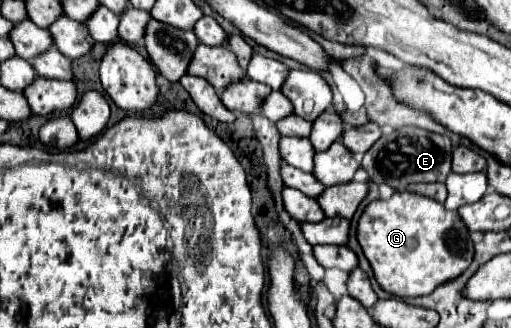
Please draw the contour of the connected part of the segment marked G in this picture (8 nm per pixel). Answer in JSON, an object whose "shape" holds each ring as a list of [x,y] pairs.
{"shape":[[[396,190],[388,200],[370,202],[358,220],[356,238],[380,288],[400,298],[432,292],[438,284],[462,274],[474,256],[468,228],[458,214],[408,190]]]}

